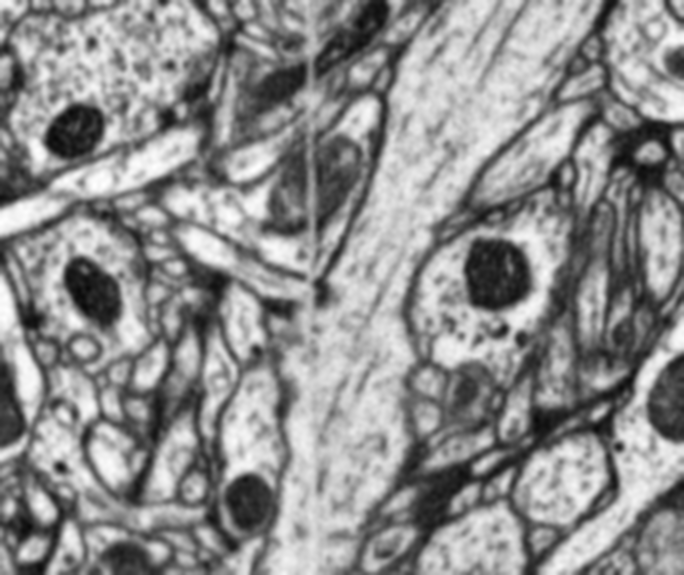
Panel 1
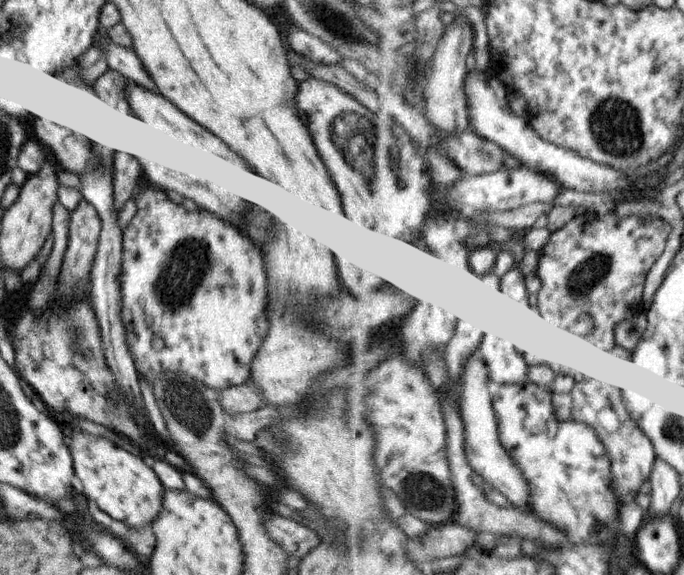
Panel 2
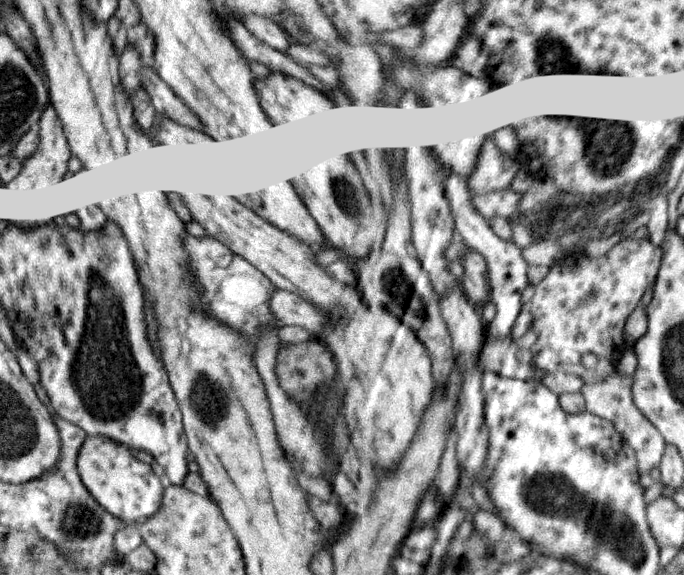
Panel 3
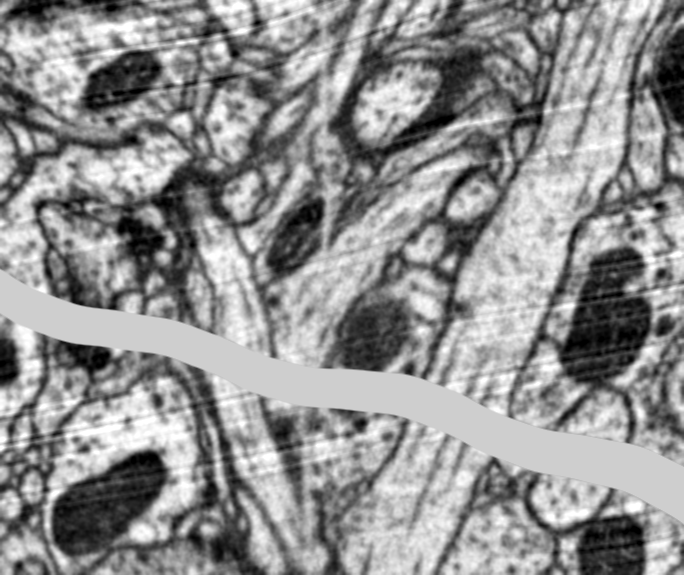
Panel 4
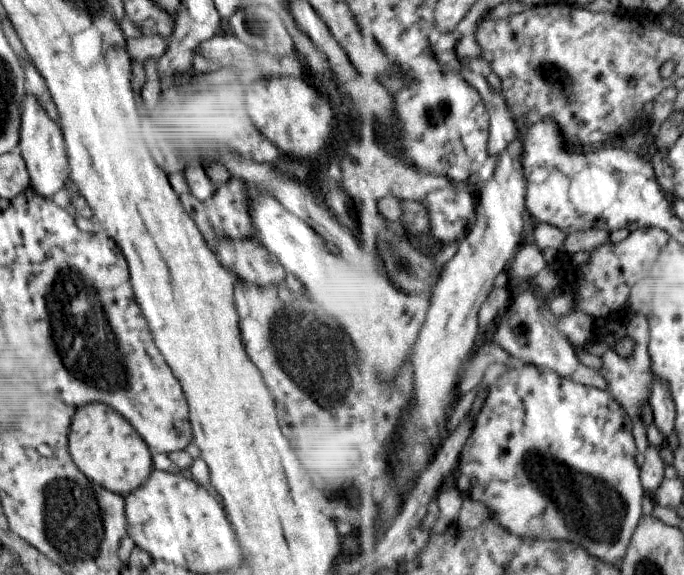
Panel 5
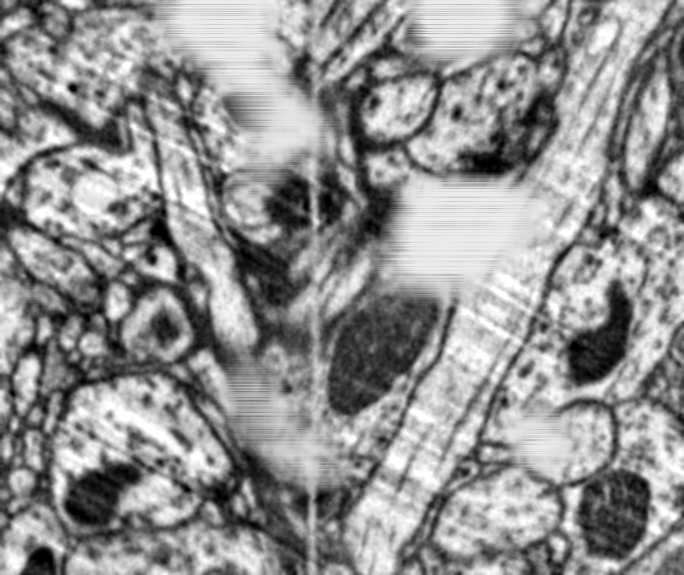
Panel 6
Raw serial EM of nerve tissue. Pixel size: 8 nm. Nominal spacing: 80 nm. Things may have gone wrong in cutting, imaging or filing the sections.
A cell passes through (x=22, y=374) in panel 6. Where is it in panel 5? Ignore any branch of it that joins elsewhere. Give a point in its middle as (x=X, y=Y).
(x=665, y=415)

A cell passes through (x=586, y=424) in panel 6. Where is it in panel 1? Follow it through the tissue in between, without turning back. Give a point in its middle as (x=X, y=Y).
(x=561, y=481)

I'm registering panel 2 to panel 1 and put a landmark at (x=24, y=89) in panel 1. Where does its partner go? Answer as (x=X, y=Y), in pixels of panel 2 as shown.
(x=681, y=90)

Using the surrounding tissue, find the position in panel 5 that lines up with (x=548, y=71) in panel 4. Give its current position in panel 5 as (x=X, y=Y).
(x=135, y=97)

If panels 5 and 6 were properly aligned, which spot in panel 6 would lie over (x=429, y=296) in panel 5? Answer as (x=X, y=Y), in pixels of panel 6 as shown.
(x=255, y=297)

